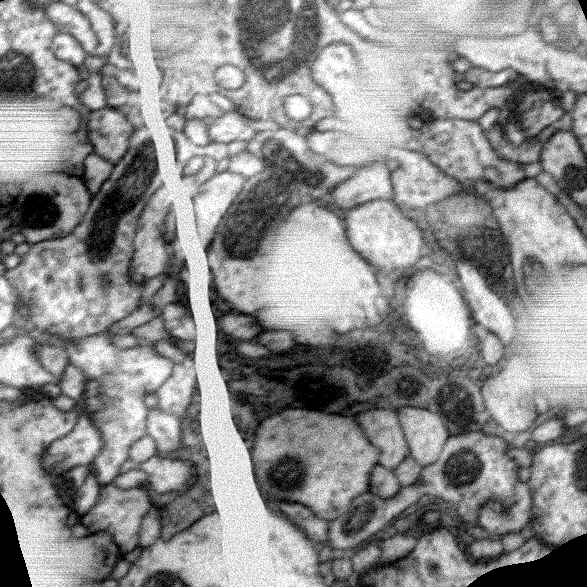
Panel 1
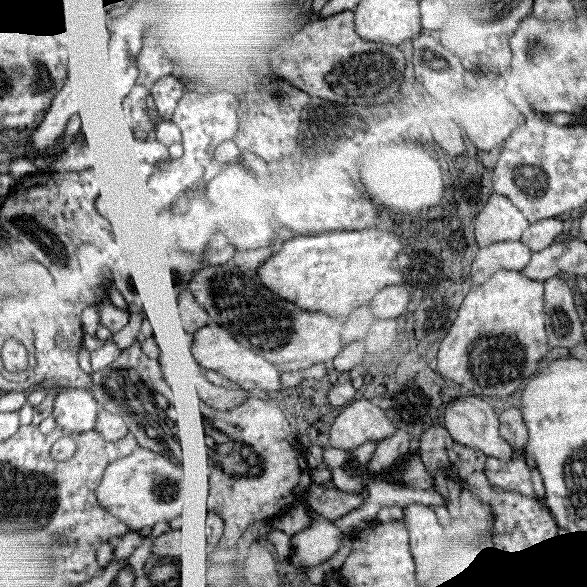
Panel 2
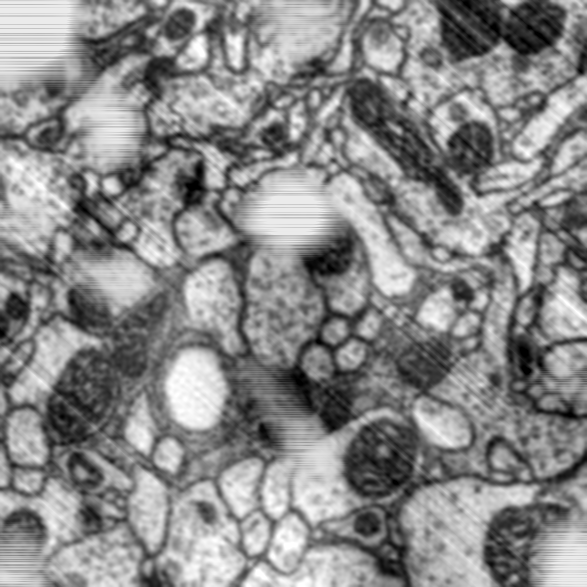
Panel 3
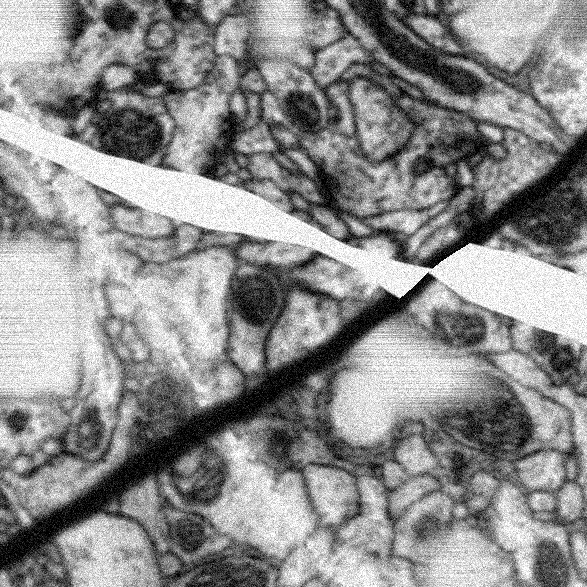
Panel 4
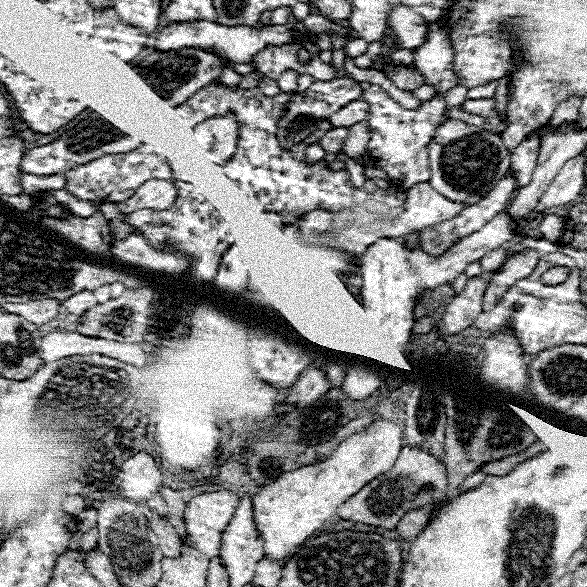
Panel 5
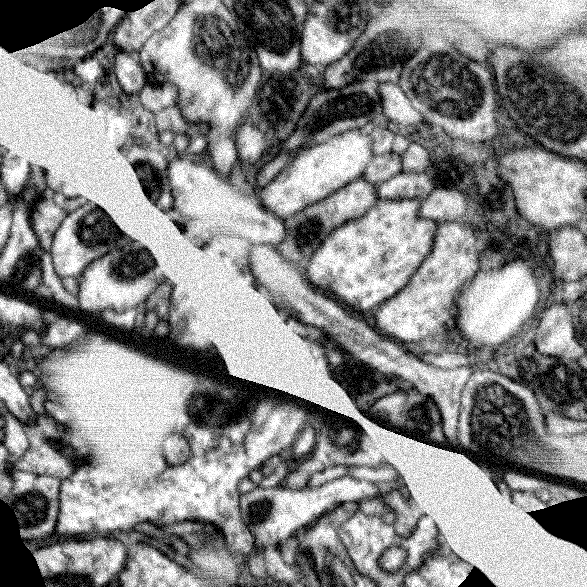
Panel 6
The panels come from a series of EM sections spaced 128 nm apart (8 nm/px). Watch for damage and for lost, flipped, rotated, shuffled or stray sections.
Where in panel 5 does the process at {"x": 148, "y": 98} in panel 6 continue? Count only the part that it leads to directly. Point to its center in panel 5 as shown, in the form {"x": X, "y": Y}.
{"x": 517, "y": 267}

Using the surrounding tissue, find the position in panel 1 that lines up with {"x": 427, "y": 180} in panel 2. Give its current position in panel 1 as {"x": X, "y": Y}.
{"x": 451, "y": 351}

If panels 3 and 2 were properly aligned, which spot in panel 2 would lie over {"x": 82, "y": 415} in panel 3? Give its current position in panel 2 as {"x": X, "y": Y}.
{"x": 389, "y": 73}

